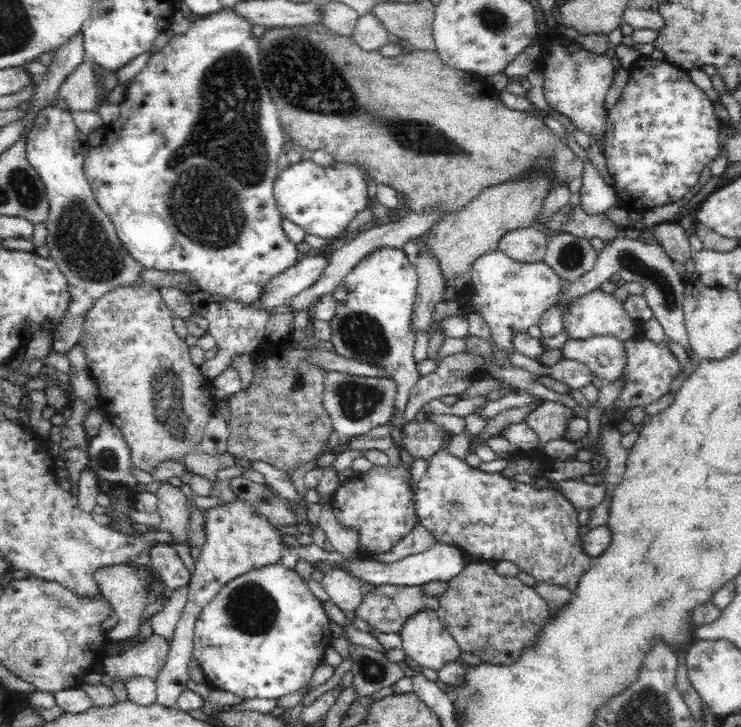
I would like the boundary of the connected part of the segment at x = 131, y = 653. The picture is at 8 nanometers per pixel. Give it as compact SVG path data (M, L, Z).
M148 636L142 644L132 650L126 650L118 656L106 656L102 660L102 676L110 676L112 680L120 680L126 684L128 678L142 676L156 682L160 670L168 662L170 646L162 636Z

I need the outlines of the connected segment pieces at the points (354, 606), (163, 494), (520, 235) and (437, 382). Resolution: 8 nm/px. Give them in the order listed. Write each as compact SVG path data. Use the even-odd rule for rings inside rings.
M328 570L322 580L322 588L330 596L330 600L342 610L342 612L358 612L360 604L364 602L362 594L362 582L348 574L346 570Z
M162 482L164 486L156 492L158 498L158 514L160 514L160 532L168 532L172 536L172 544L188 544L188 526L190 526L190 516L194 514L190 508L190 502L182 494L180 488L170 486L168 482Z
M534 226L512 230L500 240L498 250L516 262L544 262L548 252L548 232L538 232Z
M458 352L458 354L450 354L442 360L438 360L438 370L428 374L428 376L422 376L422 380L410 390L410 400L406 404L406 412L404 412L404 422L410 424L414 422L416 414L424 410L426 404L430 404L432 400L436 398L446 398L446 396L458 396L462 394L468 386L476 384L476 382L482 382L490 376L490 364L488 364L488 356L484 354L472 354L472 352Z

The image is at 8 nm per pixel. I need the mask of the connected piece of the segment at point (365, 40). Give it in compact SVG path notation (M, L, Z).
M364 14L360 16L352 38L358 42L358 46L364 52L376 52L388 44L388 30L378 16Z

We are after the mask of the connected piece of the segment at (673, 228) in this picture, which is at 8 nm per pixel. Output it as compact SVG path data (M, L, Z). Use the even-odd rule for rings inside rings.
M664 222L654 228L654 242L672 258L672 262L686 264L692 258L686 230L678 222Z

